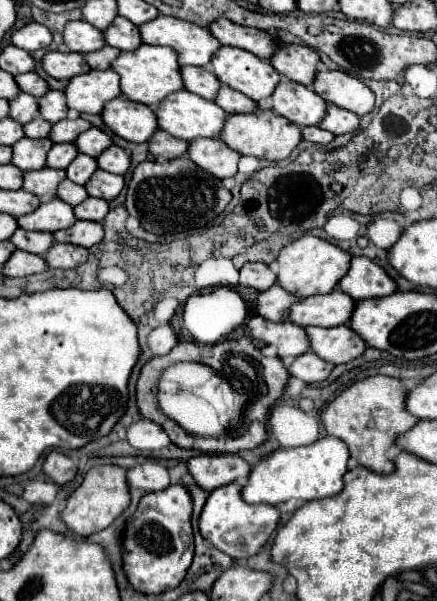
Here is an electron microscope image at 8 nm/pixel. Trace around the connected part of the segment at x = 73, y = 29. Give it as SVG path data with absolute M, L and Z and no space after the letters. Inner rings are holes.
M85 20L67 22L63 38L65 38L65 44L71 52L81 52L81 54L101 50L107 44L105 36L103 36L103 30L91 26Z

